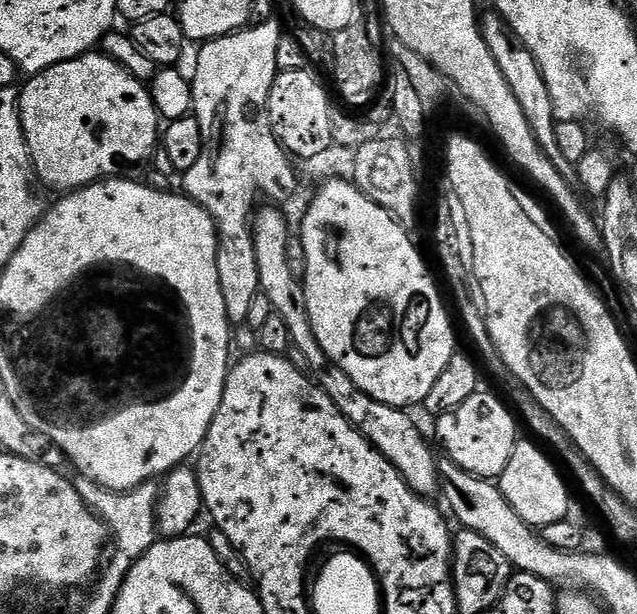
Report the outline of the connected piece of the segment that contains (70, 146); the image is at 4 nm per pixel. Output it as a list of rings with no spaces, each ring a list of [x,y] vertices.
[[[101,52],[81,54],[79,58],[73,58],[67,62],[61,62],[55,66],[49,66],[41,70],[39,74],[29,79],[23,90],[18,94],[18,119],[22,122],[22,131],[26,137],[26,146],[30,150],[30,165],[39,183],[47,182],[57,192],[69,192],[79,190],[82,186],[88,186],[91,182],[100,182],[107,178],[119,177],[123,172],[130,172],[133,166],[142,166],[153,159],[160,146],[160,115],[157,107],[154,106],[151,91],[147,89],[138,79],[133,78],[119,62],[113,62]]]

